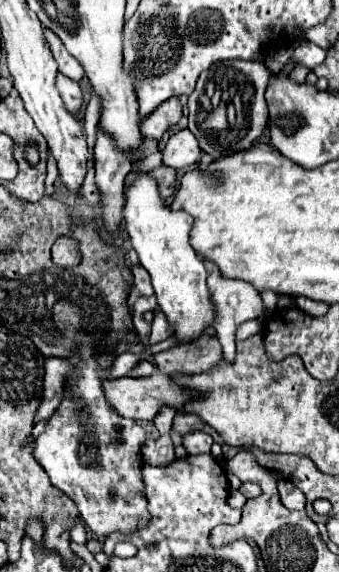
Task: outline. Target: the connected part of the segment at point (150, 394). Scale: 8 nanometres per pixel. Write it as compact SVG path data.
M154 371L150 377L140 377L140 379L134 379L134 377L106 379L102 383L102 389L104 389L108 405L120 417L126 417L126 419L132 419L132 421L152 421L154 415L158 413L160 405L166 403L166 405L172 405L174 409L180 409L190 399L190 393L182 391L178 385L174 385L170 381L170 375L166 375L162 371Z

